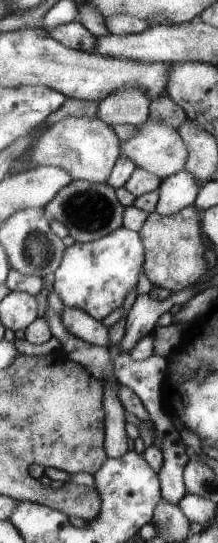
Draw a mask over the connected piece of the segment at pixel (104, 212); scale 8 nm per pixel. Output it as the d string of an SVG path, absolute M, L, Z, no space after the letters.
M74 179L60 190L44 207L46 216L63 222L70 231L70 236L78 243L87 243L101 239L103 236L123 226L125 206L116 198L116 189L110 184L93 183L86 179Z

